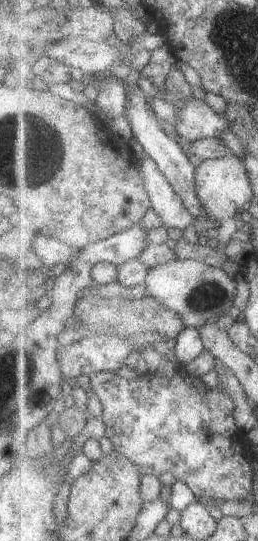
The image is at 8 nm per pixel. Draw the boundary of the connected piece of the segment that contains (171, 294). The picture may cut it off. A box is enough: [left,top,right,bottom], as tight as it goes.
[146,259,239,329]

